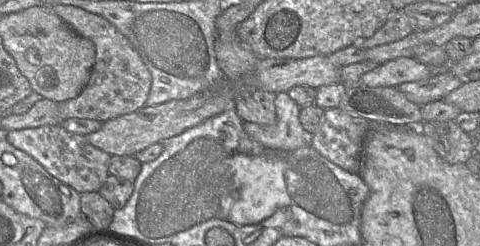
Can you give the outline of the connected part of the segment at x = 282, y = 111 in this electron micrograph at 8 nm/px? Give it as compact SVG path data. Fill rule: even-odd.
M286 92L277 93L275 96L277 121L274 125L260 125L244 122L244 130L262 145L283 151L292 151L312 144L312 134L308 133L299 120L300 106Z

